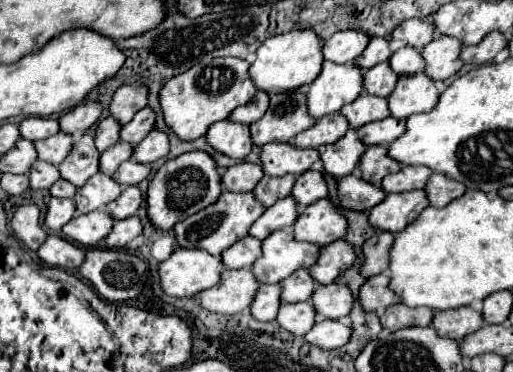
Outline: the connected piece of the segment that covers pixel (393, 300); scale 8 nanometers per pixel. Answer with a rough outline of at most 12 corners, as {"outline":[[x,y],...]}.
{"outline":[[387,274],[371,276],[359,290],[369,312],[385,312],[401,302],[389,288]]}

